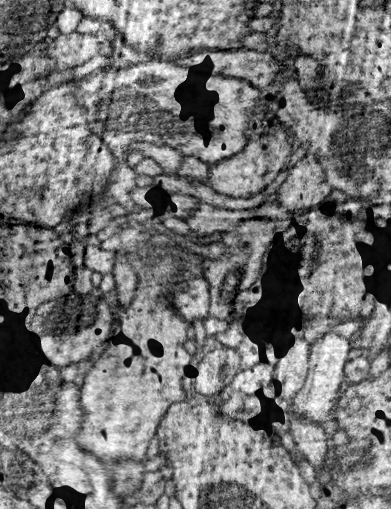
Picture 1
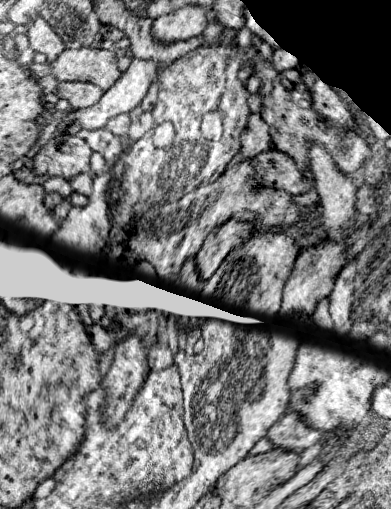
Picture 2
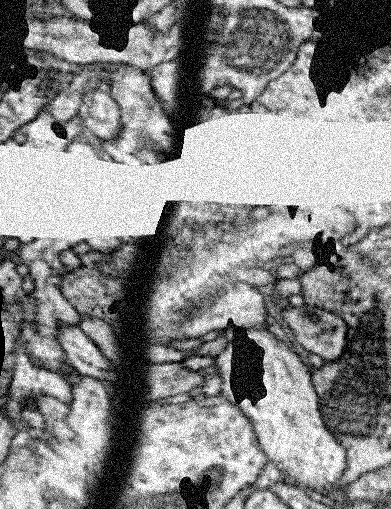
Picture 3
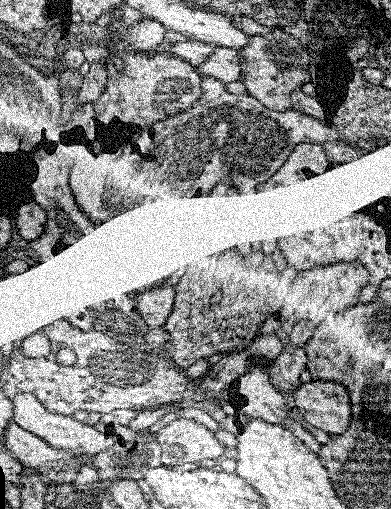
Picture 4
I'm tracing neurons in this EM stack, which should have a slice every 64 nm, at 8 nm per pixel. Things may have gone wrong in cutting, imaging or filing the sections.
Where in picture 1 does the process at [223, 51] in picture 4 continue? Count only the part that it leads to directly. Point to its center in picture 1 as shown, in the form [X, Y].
[123, 55]

